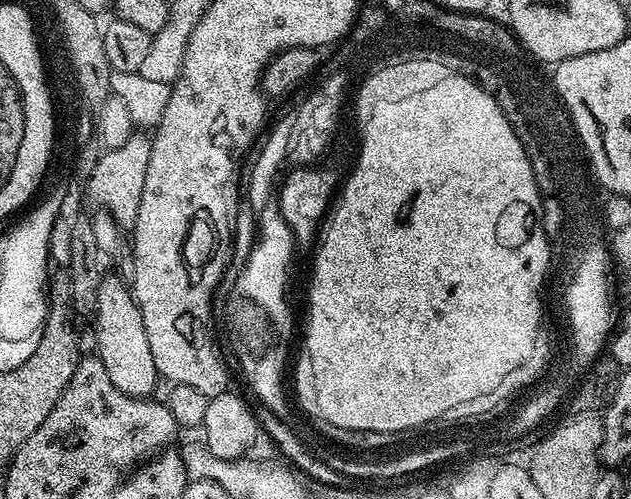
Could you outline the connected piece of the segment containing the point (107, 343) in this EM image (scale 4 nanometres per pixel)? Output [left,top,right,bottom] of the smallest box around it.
[95,275,159,398]

